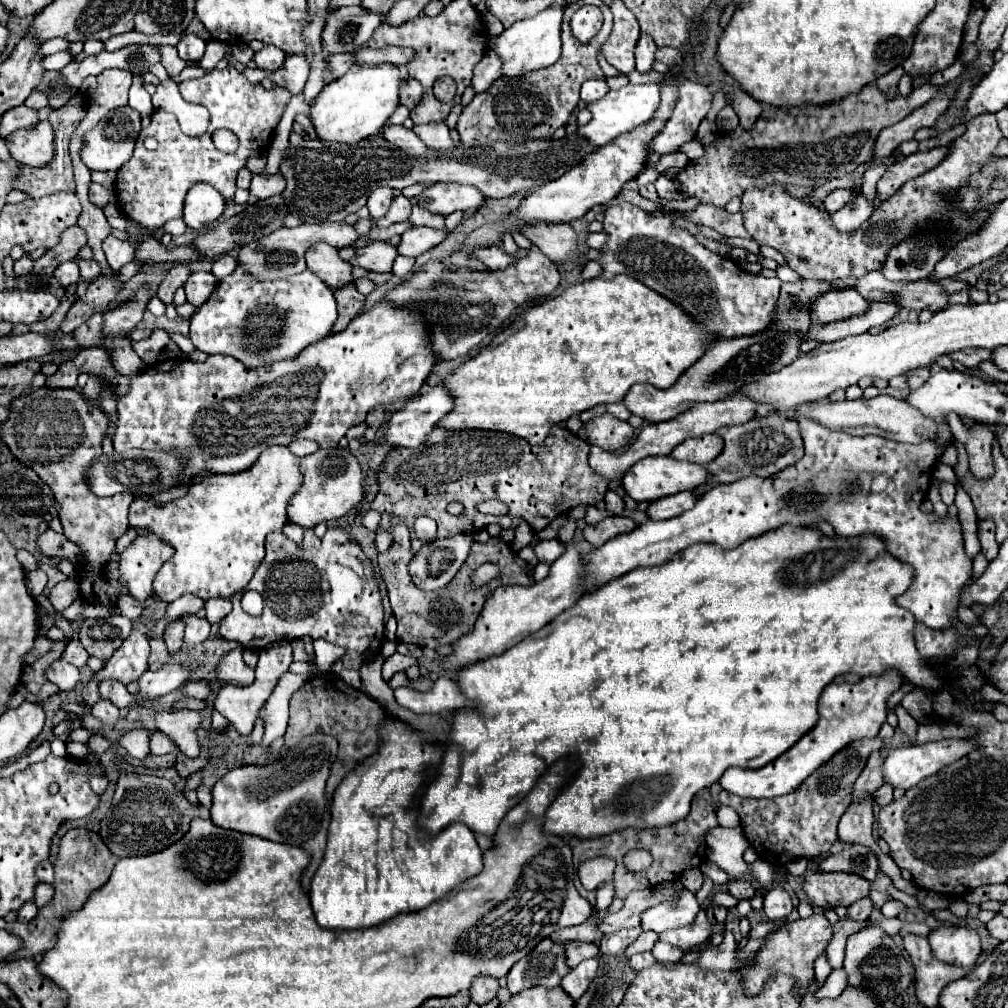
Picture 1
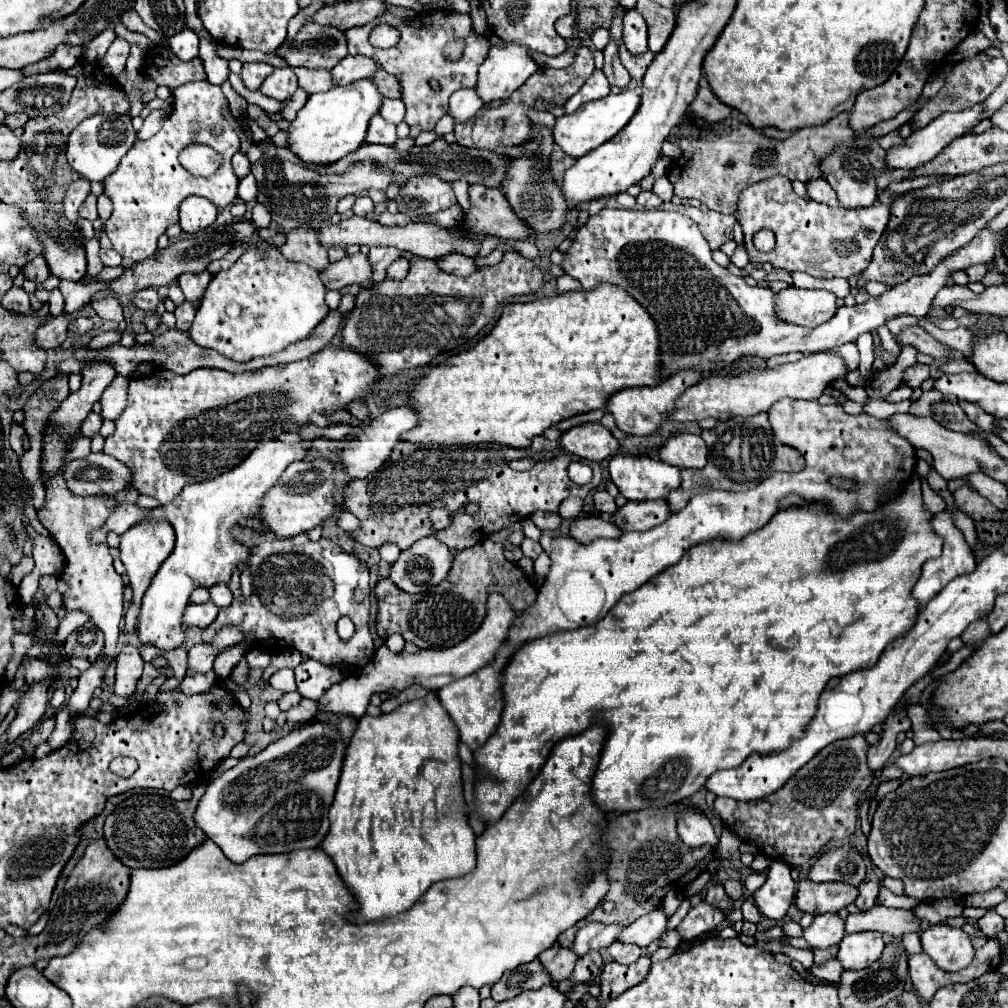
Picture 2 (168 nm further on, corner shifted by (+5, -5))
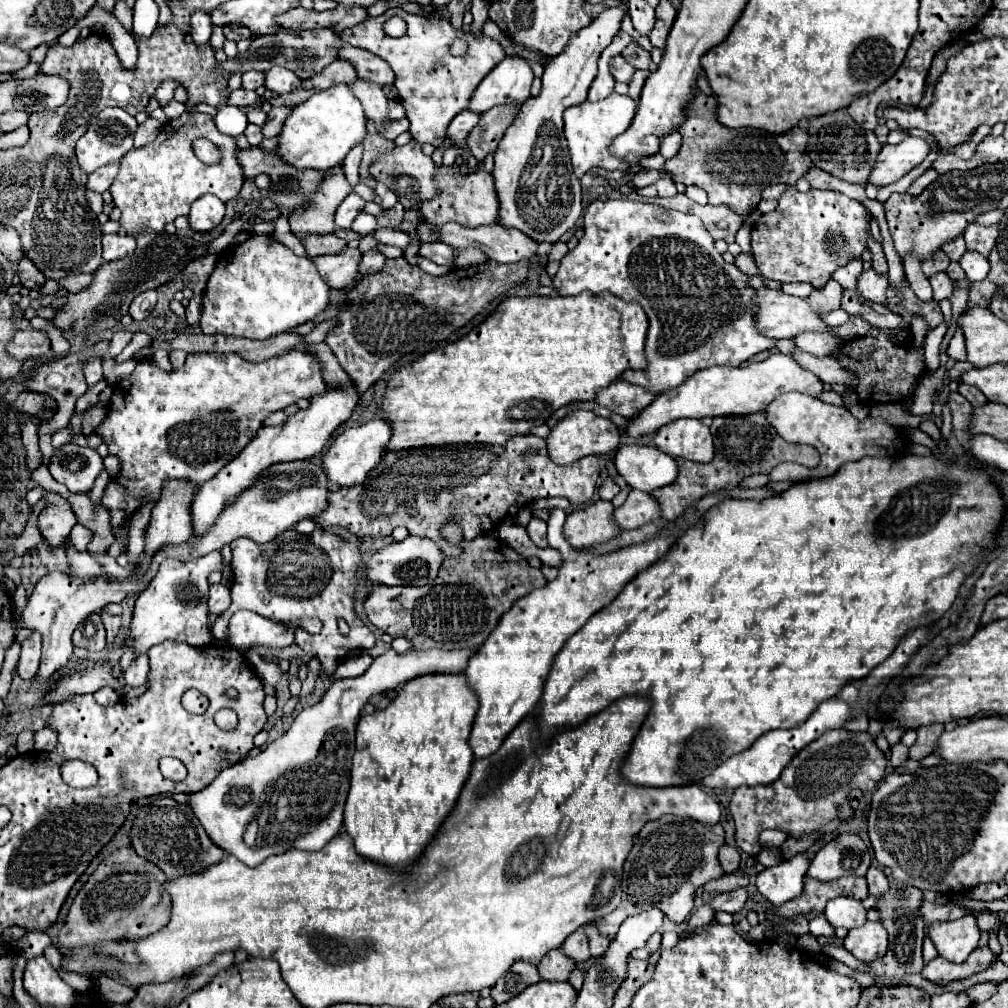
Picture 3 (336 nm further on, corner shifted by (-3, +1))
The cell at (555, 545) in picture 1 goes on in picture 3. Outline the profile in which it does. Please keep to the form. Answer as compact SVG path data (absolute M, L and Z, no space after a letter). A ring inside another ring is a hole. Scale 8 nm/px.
M532 519L532 521L528 523L526 531L528 531L530 539L532 539L538 547L542 547L542 549L548 547L548 541L546 541L546 521L542 521L542 519Z

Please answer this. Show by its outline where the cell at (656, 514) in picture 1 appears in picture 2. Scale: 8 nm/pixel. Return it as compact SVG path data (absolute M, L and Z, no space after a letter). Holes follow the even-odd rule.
M628 501L614 513L614 523L622 531L648 531L662 525L672 515L668 501Z

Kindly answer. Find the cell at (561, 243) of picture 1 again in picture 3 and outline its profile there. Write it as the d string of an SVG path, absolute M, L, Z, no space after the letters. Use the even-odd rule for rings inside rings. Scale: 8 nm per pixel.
M438 167L434 179L438 185L438 195L434 199L426 199L418 205L426 223L446 225L448 221L456 221L464 227L480 227L480 225L496 223L498 199L496 199L496 191L494 191L494 179L490 173L486 173L482 169L482 171L462 175L454 167Z

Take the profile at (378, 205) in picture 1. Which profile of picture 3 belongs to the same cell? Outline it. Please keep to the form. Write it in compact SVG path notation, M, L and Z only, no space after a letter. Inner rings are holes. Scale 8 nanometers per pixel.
M350 193L342 203L340 207L336 209L336 215L334 215L334 223L336 227L342 227L342 229L348 229L352 225L352 221L362 213L362 207L364 207L364 199L356 193Z

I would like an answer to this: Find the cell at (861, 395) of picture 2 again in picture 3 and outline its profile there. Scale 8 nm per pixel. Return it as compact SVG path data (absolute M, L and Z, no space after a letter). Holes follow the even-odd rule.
M796 347L792 351L792 359L802 369L814 373L822 383L842 383L848 389L852 389L856 383L856 377L848 371L842 371L842 367L838 367L832 357L816 357L816 355L810 355L810 353Z

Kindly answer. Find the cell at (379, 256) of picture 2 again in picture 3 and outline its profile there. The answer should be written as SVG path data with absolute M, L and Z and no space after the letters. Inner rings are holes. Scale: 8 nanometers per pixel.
M368 251L368 253L362 255L360 273L368 275L368 273L374 273L374 271L380 271L380 267L384 267L384 261L386 261L386 257L380 255L378 251Z

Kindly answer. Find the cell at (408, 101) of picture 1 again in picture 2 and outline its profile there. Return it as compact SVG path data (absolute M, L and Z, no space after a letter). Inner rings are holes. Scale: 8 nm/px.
M380 69L372 79L376 81L376 85L380 85L380 91L384 93L384 97L400 99L402 87L400 87L400 81L398 81L394 75L390 75L390 73L386 73L384 69Z

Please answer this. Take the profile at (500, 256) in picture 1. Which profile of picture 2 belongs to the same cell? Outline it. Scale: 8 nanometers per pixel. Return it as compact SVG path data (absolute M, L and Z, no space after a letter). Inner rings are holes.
M450 253L450 255L440 257L438 265L446 273L456 273L456 275L470 275L470 273L476 273L480 269L474 257L466 257L460 253Z

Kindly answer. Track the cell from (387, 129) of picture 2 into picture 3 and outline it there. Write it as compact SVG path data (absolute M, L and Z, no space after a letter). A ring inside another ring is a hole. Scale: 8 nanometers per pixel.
M356 79L350 87L352 87L356 99L362 103L368 119L372 119L376 125L388 123L388 115L386 115L388 99L386 99L386 95L378 83Z

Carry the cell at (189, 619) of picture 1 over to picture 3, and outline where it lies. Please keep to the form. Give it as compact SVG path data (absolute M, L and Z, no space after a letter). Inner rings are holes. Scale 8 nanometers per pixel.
M222 583L212 585L208 607L210 607L210 613L214 613L214 615L220 615L222 611L226 611L230 607L230 589Z

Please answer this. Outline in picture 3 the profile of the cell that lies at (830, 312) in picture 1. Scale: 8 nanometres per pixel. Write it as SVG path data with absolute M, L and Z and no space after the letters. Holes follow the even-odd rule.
M830 279L822 291L812 291L810 297L800 299L800 297L790 297L782 291L774 291L768 287L756 289L756 327L762 335L770 339L790 339L802 331L826 331L828 325L818 317L818 311L834 311L840 307L840 297L842 297L842 287L838 281Z

